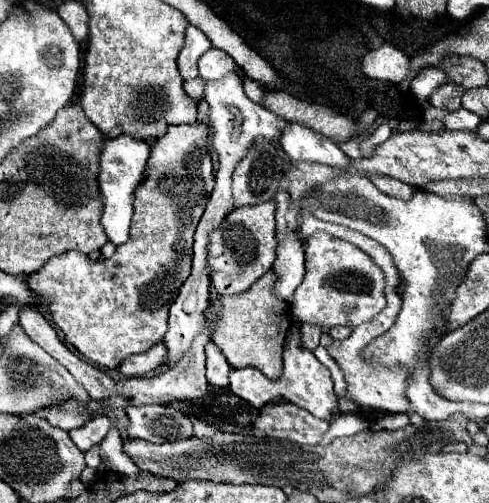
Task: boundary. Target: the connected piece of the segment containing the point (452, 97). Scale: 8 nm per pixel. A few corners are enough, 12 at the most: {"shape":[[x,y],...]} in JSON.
{"shape":[[444,83],[432,97],[434,107],[456,111],[464,87]]}

